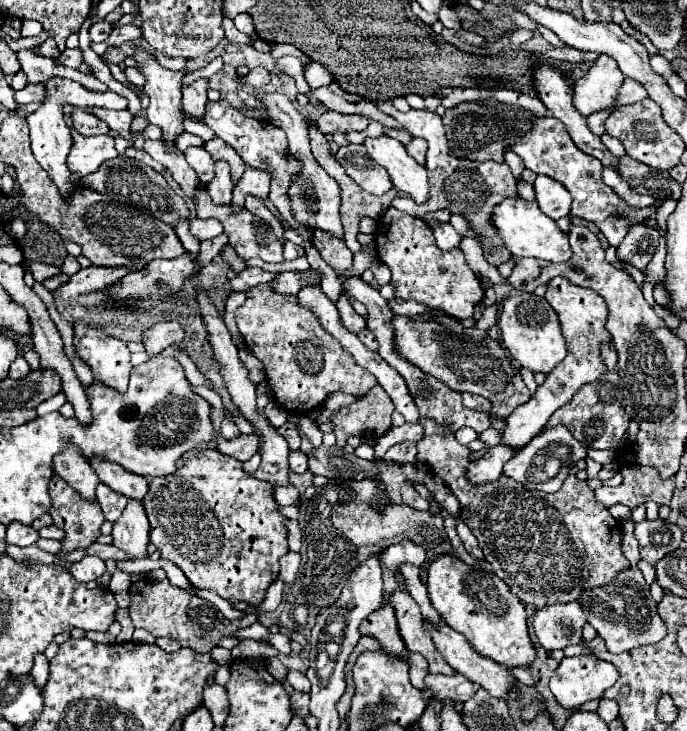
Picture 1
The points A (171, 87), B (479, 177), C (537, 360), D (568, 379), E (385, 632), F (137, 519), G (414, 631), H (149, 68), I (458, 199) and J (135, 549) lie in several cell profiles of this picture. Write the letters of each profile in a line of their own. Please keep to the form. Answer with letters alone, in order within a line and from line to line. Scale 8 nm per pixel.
A H
B I
C
D
E
F J
G

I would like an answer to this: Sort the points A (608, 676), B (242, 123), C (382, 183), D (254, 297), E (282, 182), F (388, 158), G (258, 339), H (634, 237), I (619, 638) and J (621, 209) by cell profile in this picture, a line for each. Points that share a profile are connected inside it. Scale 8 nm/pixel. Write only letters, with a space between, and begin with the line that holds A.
A
B E
C
D G
F
H
I
J

